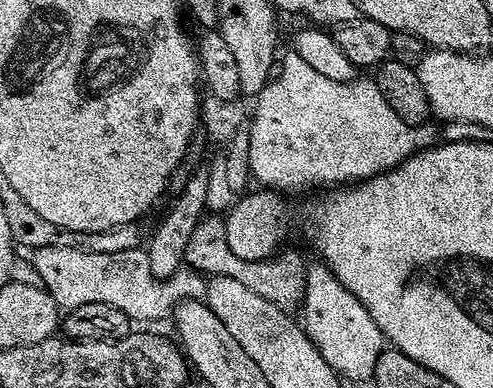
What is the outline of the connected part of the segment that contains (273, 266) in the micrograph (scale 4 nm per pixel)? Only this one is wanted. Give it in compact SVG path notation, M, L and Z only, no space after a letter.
M205 215L194 227L194 235L190 235L190 243L184 252L184 259L187 268L196 270L201 275L238 279L238 283L242 283L242 287L250 287L250 291L262 295L262 299L274 303L282 310L292 311L295 305L297 308L304 300L306 265L305 262L300 262L298 254L284 252L277 252L266 261L238 259L238 255L234 255L234 251L230 251L224 238L223 220L216 215Z

